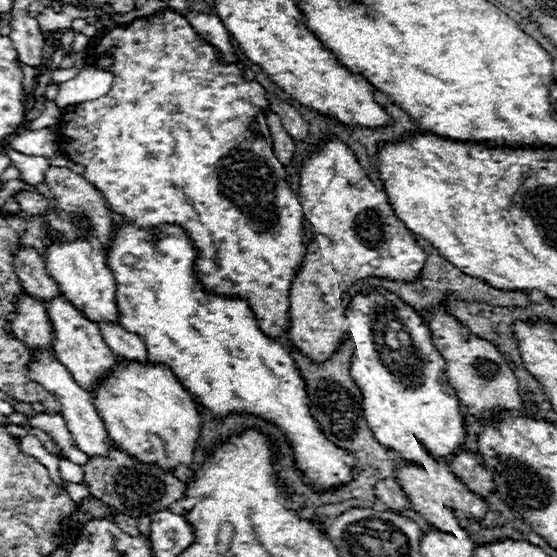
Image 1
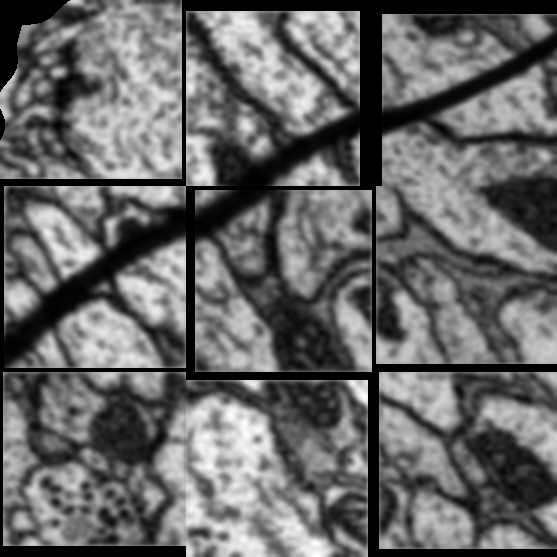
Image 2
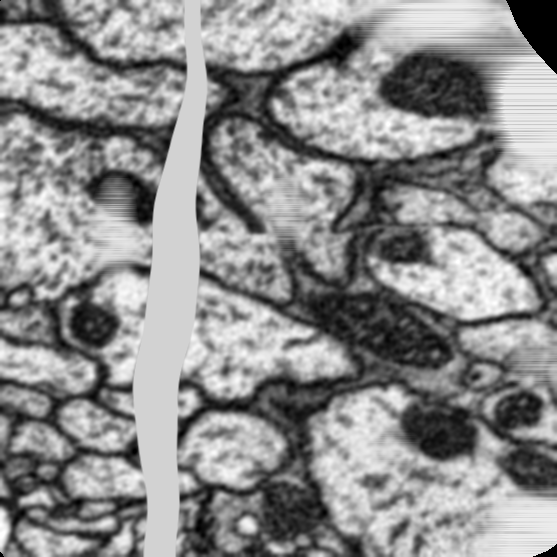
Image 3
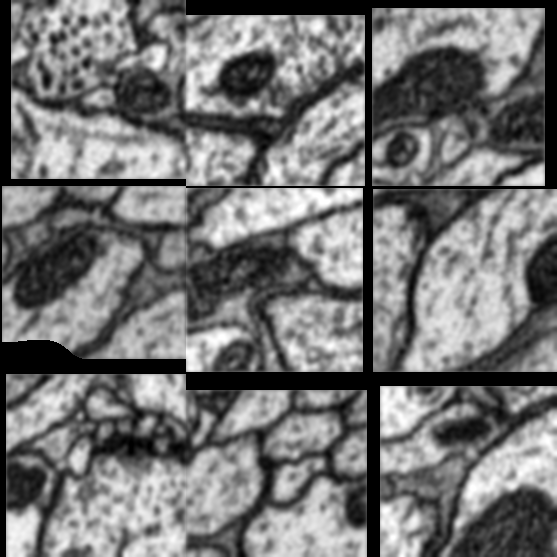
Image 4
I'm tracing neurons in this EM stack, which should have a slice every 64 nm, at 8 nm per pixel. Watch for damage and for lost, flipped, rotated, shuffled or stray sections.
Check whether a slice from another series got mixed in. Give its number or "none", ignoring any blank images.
none

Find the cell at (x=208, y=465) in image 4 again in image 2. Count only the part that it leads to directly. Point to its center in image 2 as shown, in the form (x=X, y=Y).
(x=114, y=354)

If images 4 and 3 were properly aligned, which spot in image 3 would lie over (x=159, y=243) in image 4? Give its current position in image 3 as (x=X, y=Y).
(x=515, y=246)

